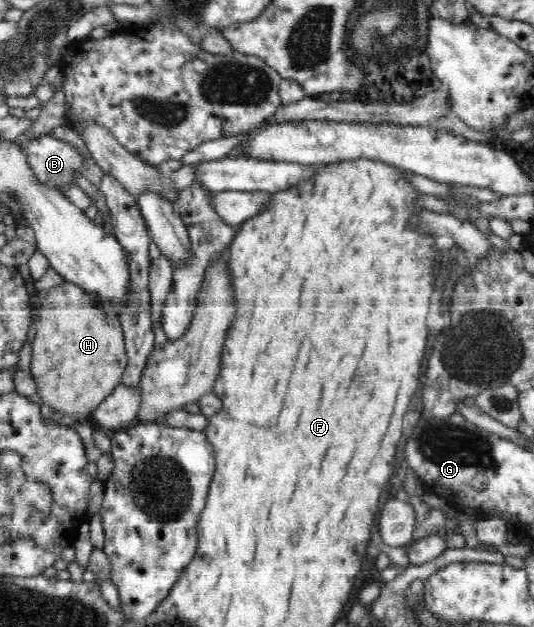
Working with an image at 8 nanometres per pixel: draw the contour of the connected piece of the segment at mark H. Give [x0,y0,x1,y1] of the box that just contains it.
[27,281,129,421]

